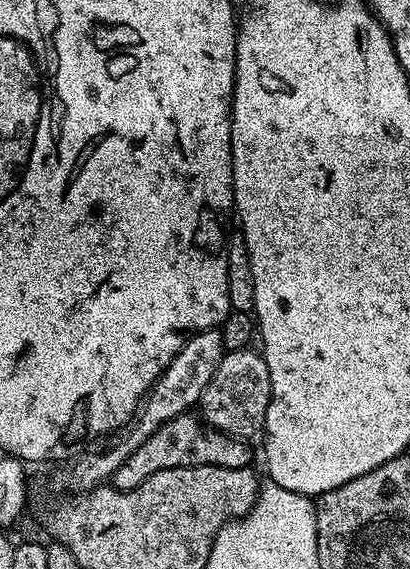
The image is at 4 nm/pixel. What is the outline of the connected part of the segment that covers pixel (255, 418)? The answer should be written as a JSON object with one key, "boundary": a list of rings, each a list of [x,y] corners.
{"boundary":[[[241,348],[239,352],[227,352],[212,382],[204,386],[200,401],[200,416],[209,427],[215,428],[225,436],[251,438],[266,427],[268,402],[270,401],[270,375],[261,351]]]}

